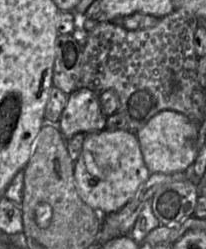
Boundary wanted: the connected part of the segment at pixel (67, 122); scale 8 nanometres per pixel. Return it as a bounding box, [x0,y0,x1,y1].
[59,88,107,140]

